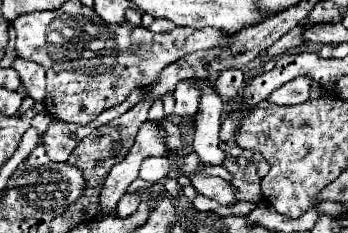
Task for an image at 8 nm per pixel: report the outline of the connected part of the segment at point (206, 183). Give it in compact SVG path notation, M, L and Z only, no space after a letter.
M193 173L193 175L189 175L189 181L191 181L191 185L193 185L201 195L205 195L205 197L209 197L209 199L215 199L215 201L225 203L225 205L237 203L233 185L225 183L221 177L211 177L211 175Z

